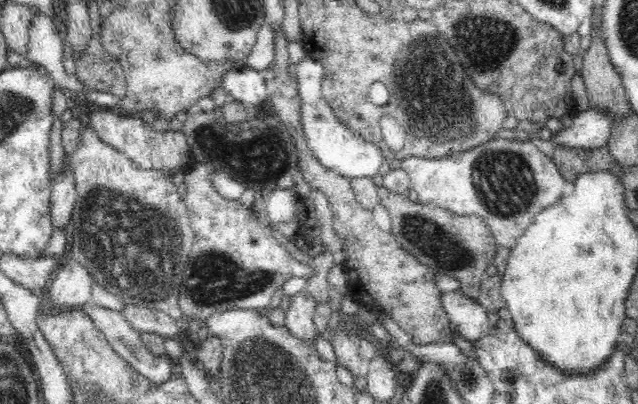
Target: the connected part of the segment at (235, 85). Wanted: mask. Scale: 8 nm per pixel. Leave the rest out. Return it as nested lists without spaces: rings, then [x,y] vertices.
[[[243,66],[226,73],[225,91],[228,100],[260,105],[267,100],[265,73]]]

